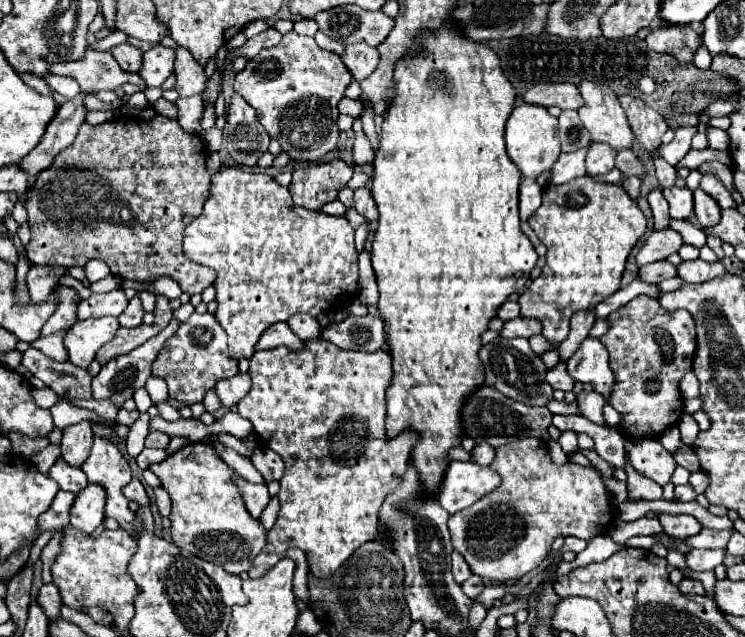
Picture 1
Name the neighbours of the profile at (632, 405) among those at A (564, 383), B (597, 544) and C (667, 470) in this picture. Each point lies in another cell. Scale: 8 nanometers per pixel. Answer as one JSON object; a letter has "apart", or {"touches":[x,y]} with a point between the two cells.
{"A":"apart","B":"apart","C":{"touches":[643,438]}}

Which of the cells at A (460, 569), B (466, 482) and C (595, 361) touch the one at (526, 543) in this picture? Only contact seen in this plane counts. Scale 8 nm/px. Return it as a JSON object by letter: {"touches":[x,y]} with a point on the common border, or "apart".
{"A":{"touches":[464,559]},"B":{"touches":[486,493]},"C":"apart"}

